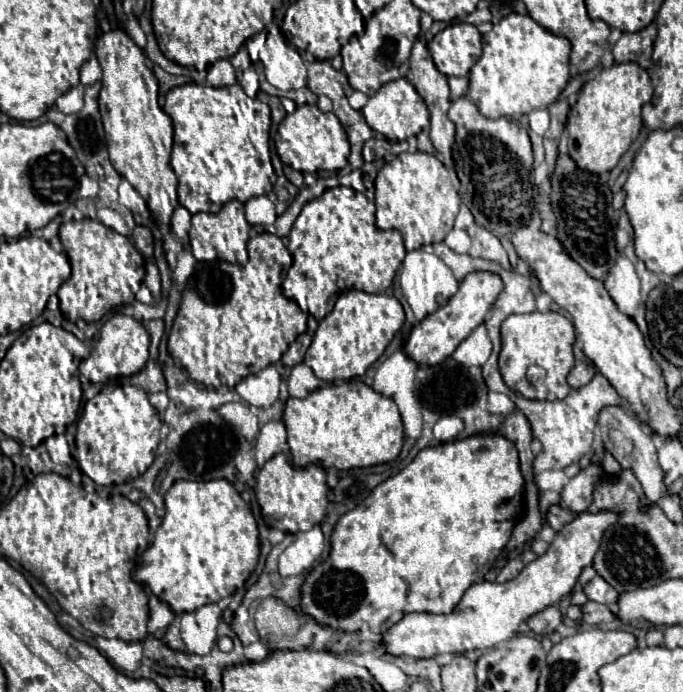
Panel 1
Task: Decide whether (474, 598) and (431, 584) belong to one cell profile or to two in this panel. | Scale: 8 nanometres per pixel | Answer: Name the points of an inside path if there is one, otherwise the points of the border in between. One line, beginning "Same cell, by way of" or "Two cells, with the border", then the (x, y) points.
Two cells, with the border (380, 637), (386, 634), (394, 624), (397, 624), (410, 612), (450, 614), (456, 608), (457, 603), (460, 603), (465, 591), (472, 584), (485, 580)

